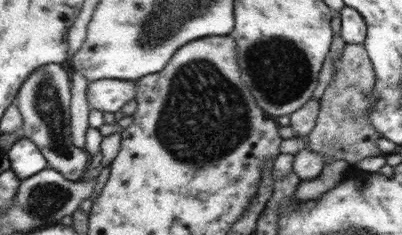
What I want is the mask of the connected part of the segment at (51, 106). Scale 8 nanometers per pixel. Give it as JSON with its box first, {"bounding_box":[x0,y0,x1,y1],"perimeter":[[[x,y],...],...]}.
{"bounding_box":[17,63,92,182],"perimeter":[[[50,63],[38,68],[23,84],[18,93],[17,107],[23,115],[22,137],[30,138],[42,150],[50,168],[57,170],[66,180],[78,182],[87,172],[92,155],[85,149],[77,148],[72,144],[70,132],[70,78],[68,72],[60,64]]]}

